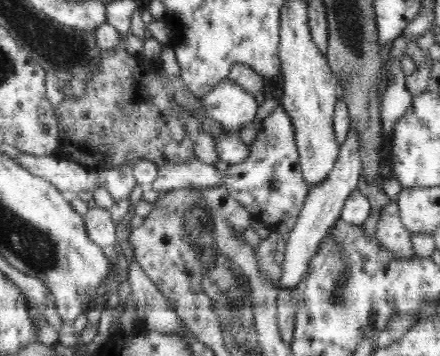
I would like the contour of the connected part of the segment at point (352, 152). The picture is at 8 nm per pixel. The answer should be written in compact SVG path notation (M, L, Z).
M349 130L343 145L340 148L340 155L333 165L333 169L329 171L329 177L315 185L309 187L307 198L301 213L299 214L297 223L293 229L285 236L286 250L282 263L282 274L278 286L281 290L294 291L297 285L301 283L301 279L307 273L307 267L311 257L313 257L321 244L321 241L327 236L329 229L340 218L345 200L357 189L357 183L361 179L362 161L357 142L359 134L355 130Z

